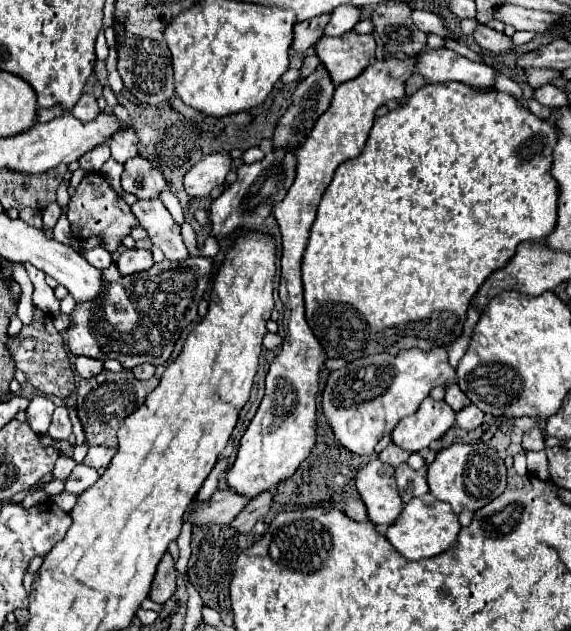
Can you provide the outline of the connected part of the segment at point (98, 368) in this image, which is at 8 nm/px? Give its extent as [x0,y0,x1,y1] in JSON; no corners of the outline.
[75,357,103,377]

